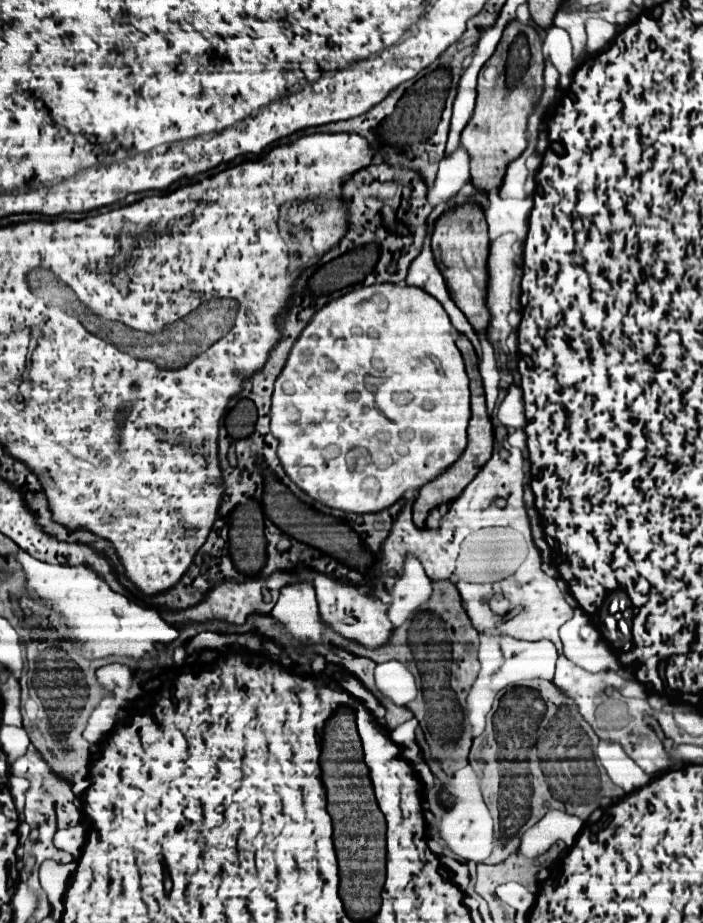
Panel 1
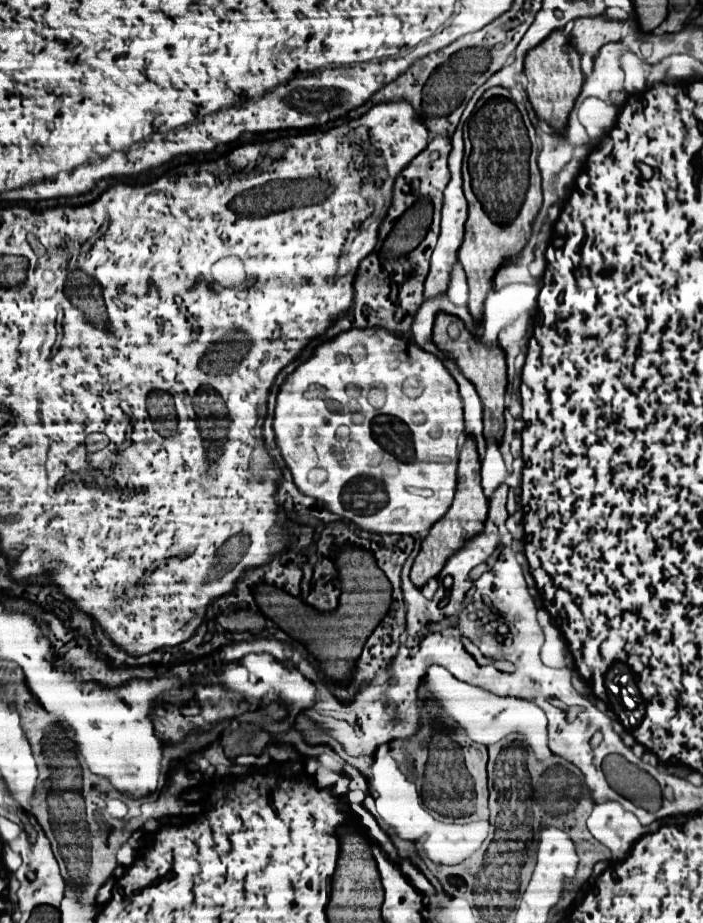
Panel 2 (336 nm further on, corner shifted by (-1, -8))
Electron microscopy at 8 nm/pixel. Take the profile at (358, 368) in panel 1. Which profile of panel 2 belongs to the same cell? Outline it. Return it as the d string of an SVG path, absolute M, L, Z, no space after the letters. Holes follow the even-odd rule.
M363 328L319 344L283 382L273 430L295 486L361 530L413 536L429 530L453 502L459 440L465 432L463 402L445 362L415 346L413 338L401 338L383 328Z

